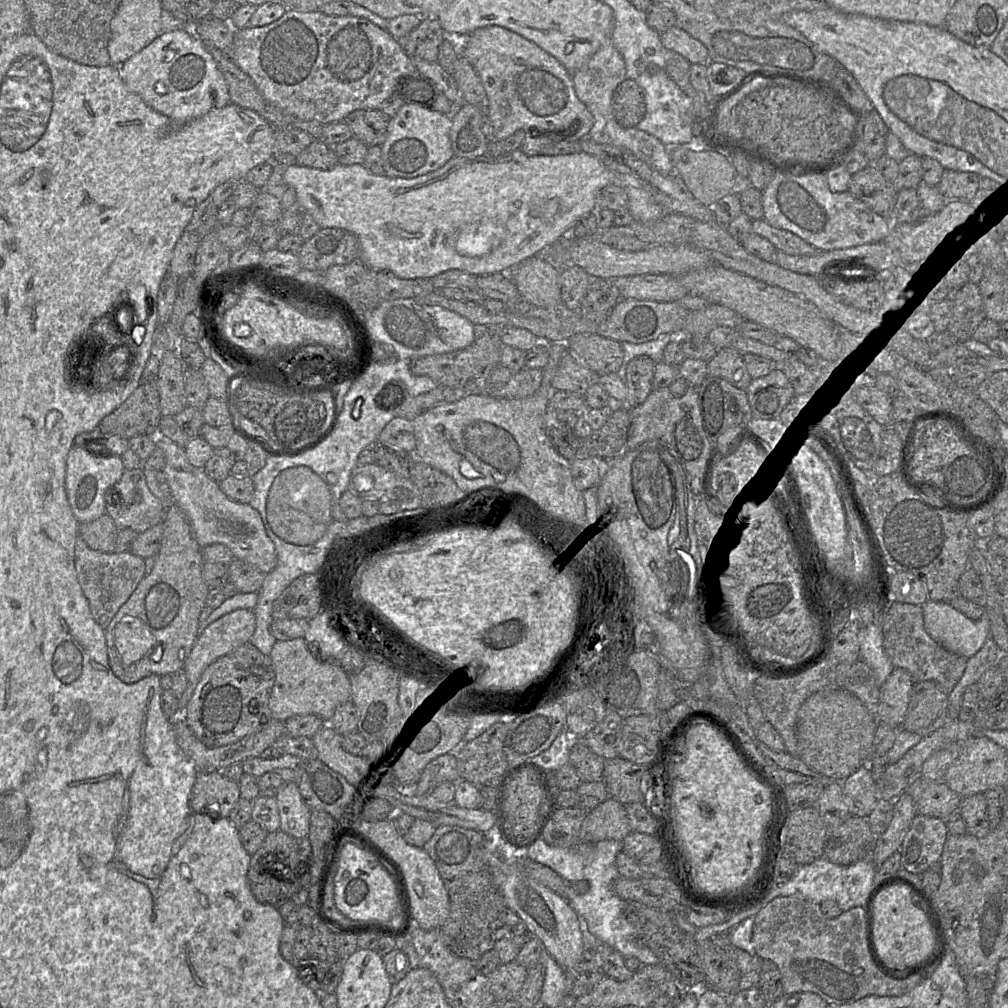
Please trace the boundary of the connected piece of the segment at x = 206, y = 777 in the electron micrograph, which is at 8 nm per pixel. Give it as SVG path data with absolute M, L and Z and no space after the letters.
M218 771L199 772L190 794L190 807L197 813L228 818L240 799L239 784Z

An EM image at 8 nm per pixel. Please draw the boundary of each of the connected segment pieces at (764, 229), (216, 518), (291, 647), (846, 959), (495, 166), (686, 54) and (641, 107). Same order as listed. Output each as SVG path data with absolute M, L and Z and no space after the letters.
M764 219L752 220L752 233L769 240L776 250L789 255L814 255L819 252L815 247L797 235L771 226Z
M156 436L156 447L165 453L164 474L172 492L172 502L187 516L192 533L203 548L220 543L227 546L234 559L251 564L264 574L277 565L276 549L266 533L261 515L250 504L230 499L220 488L220 483L211 479L203 468L194 467L188 460L184 447Z
M304 637L277 640L269 656L275 673L269 698L269 708L274 720L285 722L295 715L313 714L324 722L329 722L336 708L351 699L350 675L338 662L322 660L317 648L313 648Z
M791 895L774 898L754 918L752 943L755 953L760 959L776 964L782 976L784 995L811 992L819 995L828 1005L848 1004L871 995L902 996L934 972L931 970L926 975L915 975L904 981L891 978L872 957L864 907L854 907L843 911L836 918L828 919L822 915L819 904L802 895Z
M520 149L500 157L476 158L453 157L441 168L415 178L399 178L387 175L374 175L363 164L337 164L328 170L320 170L306 166L291 164L284 167L284 181L292 186L297 195L297 207L317 222L321 229L338 228L346 233L354 234L359 240L359 257L363 264L373 271L390 271L401 279L431 279L449 270L460 270L476 277L509 273L528 258L538 255L545 248L554 244L561 237L570 234L576 221L596 211L596 196L605 187L616 183L616 175L598 158L584 152L568 155L527 156Z
M673 26L661 33L660 40L666 49L682 55L690 64L707 65L709 63L705 45L678 27Z
M624 79L614 90L612 96L613 114L624 128L636 127L646 113L643 89L632 79Z

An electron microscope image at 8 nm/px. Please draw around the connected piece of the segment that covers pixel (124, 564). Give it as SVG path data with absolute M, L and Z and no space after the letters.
M79 535L75 542L74 557L77 578L89 602L91 614L94 620L106 629L146 575L145 559L129 550L122 553L92 550Z

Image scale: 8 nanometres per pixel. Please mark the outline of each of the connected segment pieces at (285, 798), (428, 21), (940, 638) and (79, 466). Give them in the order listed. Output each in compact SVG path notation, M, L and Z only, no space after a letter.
M284 781L275 795L280 830L299 839L308 837L311 809L305 804L296 782Z
M422 18L420 24L399 40L411 59L437 62L439 47L447 37L435 18Z
M928 599L923 605L924 627L927 633L946 650L970 658L975 655L990 637L990 621L984 612L977 620L972 620L956 610L949 601Z
M71 448L67 457L66 493L72 512L79 523L91 522L106 514L105 493L120 480L125 470L118 455L96 457L84 448Z

